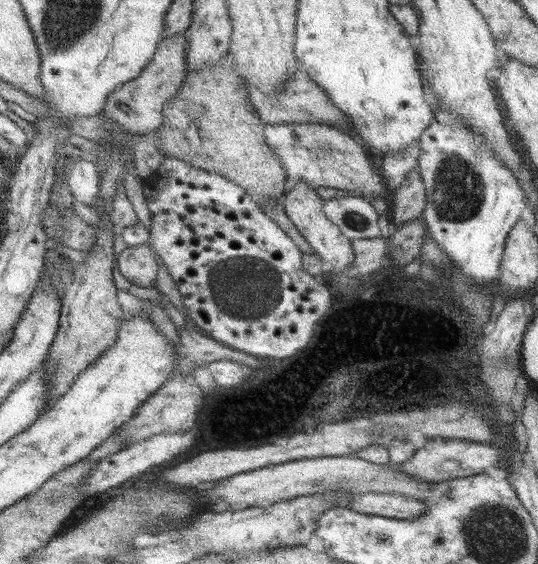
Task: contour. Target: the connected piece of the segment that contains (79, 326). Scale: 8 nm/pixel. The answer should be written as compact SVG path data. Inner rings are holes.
M109 210L100 212L100 226L91 226L95 232L93 234L95 244L89 248L89 252L86 252L84 263L74 264L75 278L61 297L59 329L46 359L52 390L44 413L54 406L58 398L70 390L80 372L94 365L94 362L98 361L118 338L118 325L123 321L125 313L116 297L121 291L114 285L112 277L112 270L116 265L112 232L116 232L119 228L110 222L108 215L110 215Z

